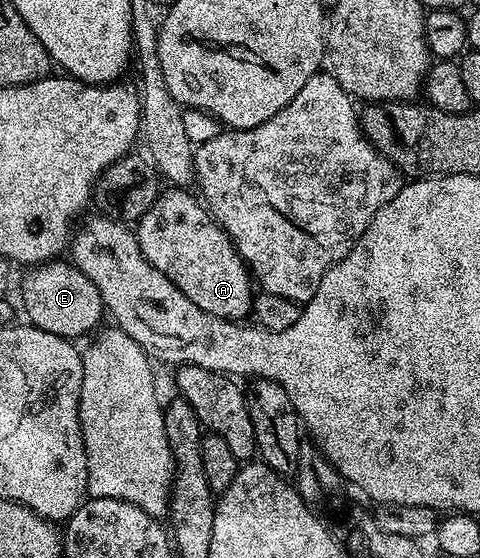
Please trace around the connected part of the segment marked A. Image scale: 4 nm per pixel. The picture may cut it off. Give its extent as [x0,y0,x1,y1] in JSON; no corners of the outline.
[135,186,255,321]

